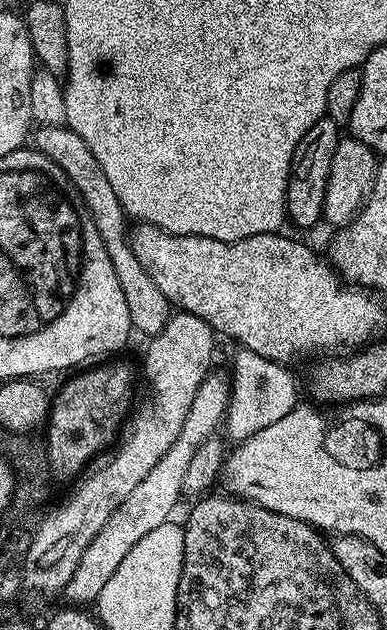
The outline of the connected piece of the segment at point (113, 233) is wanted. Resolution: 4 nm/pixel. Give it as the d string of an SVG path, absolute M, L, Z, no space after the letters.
M38 125L32 131L31 146L55 164L59 164L59 168L63 168L63 172L77 189L78 198L89 209L91 220L95 220L95 228L99 228L99 236L103 236L107 256L111 256L111 264L115 264L115 276L119 276L119 288L123 288L123 300L127 300L127 312L131 312L131 324L134 331L138 335L145 334L144 336L163 332L163 328L169 323L171 317L171 307L167 296L163 296L163 292L155 288L155 280L151 280L143 264L139 264L139 256L135 256L129 243L131 226L127 221L123 204L119 204L119 196L115 196L115 191L111 189L107 176L103 176L103 168L99 168L99 160L95 160L91 148L83 144L83 136L79 136L66 125Z

